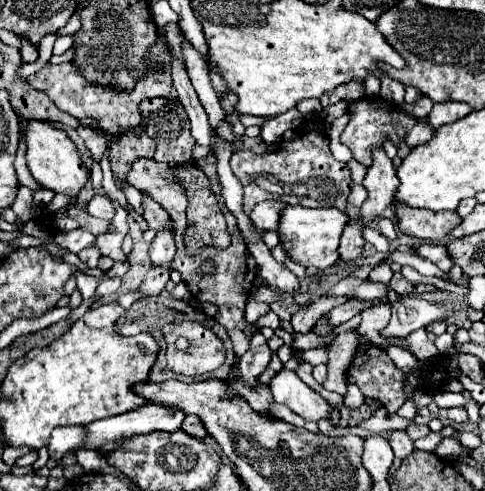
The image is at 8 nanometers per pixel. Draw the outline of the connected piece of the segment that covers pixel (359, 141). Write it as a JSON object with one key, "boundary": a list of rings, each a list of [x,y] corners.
{"boundary":[[[360,99],[360,101],[352,103],[348,111],[350,111],[350,123],[346,125],[340,141],[344,145],[348,145],[350,151],[354,153],[354,159],[360,161],[360,163],[364,163],[364,165],[370,165],[372,163],[372,159],[370,159],[372,147],[382,147],[386,135],[392,139],[394,145],[400,143],[400,137],[396,135],[396,125],[398,123],[404,125],[406,129],[412,129],[416,125],[416,119],[414,117],[398,111],[396,107],[392,107],[390,103],[386,103],[382,99]]]}

